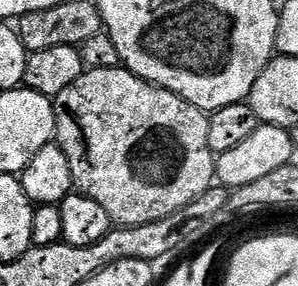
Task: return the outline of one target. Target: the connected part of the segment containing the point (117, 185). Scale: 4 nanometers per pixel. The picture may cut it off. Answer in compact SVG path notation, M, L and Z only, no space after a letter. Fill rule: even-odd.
M120 65L99 68L98 70L89 68L79 76L79 80L75 80L75 84L63 88L63 92L57 94L57 97L53 99L53 108L57 111L56 145L69 148L77 146L69 154L69 162L73 166L73 185L85 197L95 200L95 204L99 204L99 208L103 208L103 212L107 212L110 223L116 224L118 227L155 224L183 208L187 208L187 204L199 200L199 196L214 189L217 163L211 152L211 144L207 140L209 114L199 109L195 104L183 100L178 94L172 94L170 90L165 90L162 86L155 86L152 82L145 82L138 74L133 74Z

